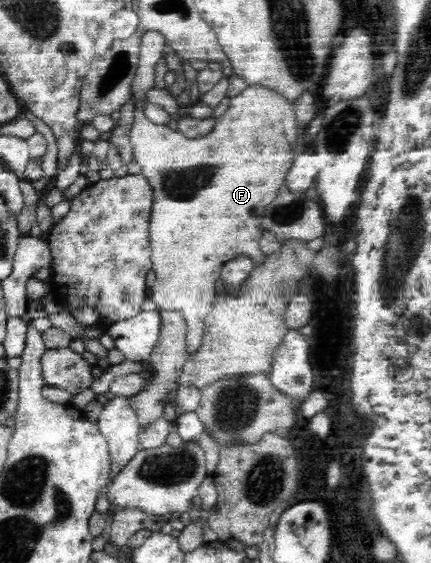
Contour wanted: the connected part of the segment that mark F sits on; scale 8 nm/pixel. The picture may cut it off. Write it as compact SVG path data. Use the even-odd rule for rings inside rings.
M247 85L229 100L225 112L214 119L213 130L201 138L190 139L168 126L151 122L144 112L135 111L130 130L134 166L153 191L148 238L152 269L156 281L152 288L158 311L178 311L186 320L186 347L193 354L203 338L204 319L215 300L215 282L223 265L236 256L251 258L254 265L267 261L259 250L264 228L261 218L266 207L277 197L295 158L295 140L301 130L296 121L293 101L261 85Z

